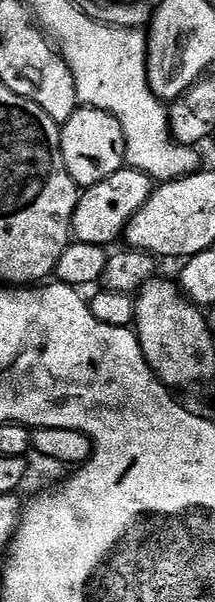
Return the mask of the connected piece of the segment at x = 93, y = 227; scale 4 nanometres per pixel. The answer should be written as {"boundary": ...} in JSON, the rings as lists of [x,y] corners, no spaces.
{"boundary":[[[123,165],[119,171],[112,173],[100,185],[92,185],[85,188],[78,196],[78,204],[72,213],[72,225],[70,233],[73,242],[84,245],[96,245],[97,247],[109,248],[123,238],[126,227],[144,209],[144,201],[148,201],[150,194],[154,192],[156,183],[148,173],[144,173],[135,167]]]}

